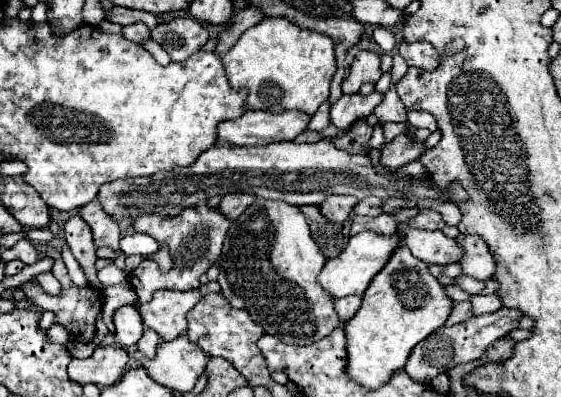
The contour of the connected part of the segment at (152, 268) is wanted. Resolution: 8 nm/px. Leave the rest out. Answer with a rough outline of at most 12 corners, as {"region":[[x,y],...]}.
{"region":[[209,202],[175,220],[139,216],[133,228],[165,238],[173,268],[145,258],[129,282],[155,290],[193,290],[221,256],[231,222]]}

